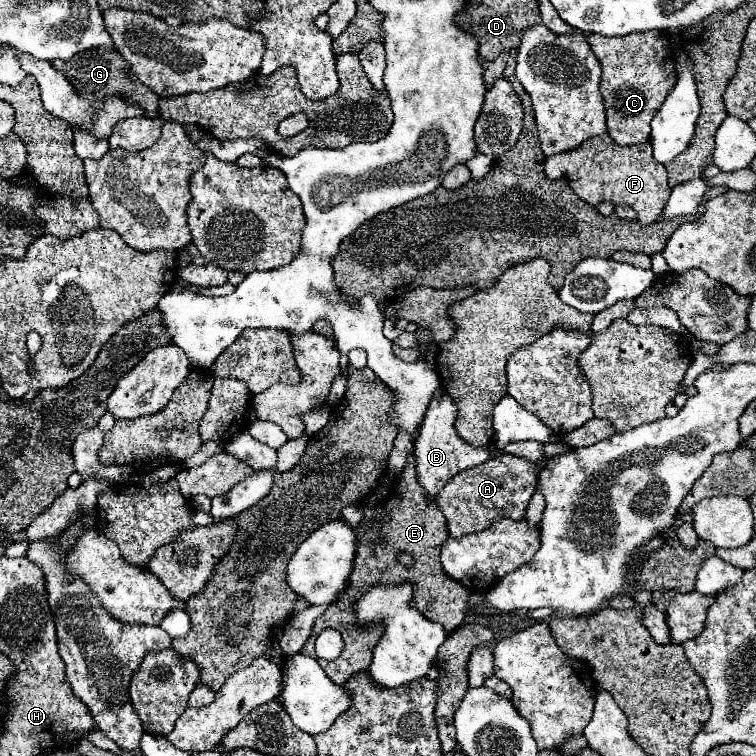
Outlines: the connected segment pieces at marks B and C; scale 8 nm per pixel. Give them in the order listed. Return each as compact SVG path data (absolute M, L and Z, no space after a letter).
M438 388L436 396L432 398L432 404L428 406L426 418L424 418L422 428L420 428L420 436L414 444L418 480L420 480L420 486L432 498L436 498L436 492L440 488L444 488L444 484L452 476L456 476L458 472L462 472L466 468L474 468L478 464L484 464L490 458L490 452L486 448L474 448L474 446L466 444L464 440L460 440L460 436L454 430L454 420L456 420L456 406L454 406L452 398L448 396L448 392Z
M636 32L628 36L600 36L600 34L588 34L588 44L592 46L592 52L602 64L602 84L600 92L606 102L606 118L608 118L608 134L614 142L622 146L632 144L644 144L650 138L650 120L658 112L660 104L664 104L668 92L676 84L676 62L674 52L670 48L670 36L666 32Z

